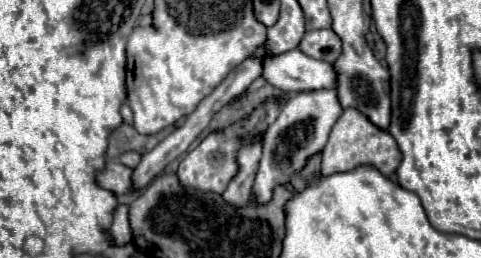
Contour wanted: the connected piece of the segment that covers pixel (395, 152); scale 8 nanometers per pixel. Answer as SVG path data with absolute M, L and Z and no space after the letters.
M348 108L340 116L340 120L334 124L328 144L322 150L322 176L338 174L338 172L350 172L358 166L374 166L382 176L390 178L400 164L400 150L396 148L396 140L380 128L376 128L366 116L360 116L360 112Z

